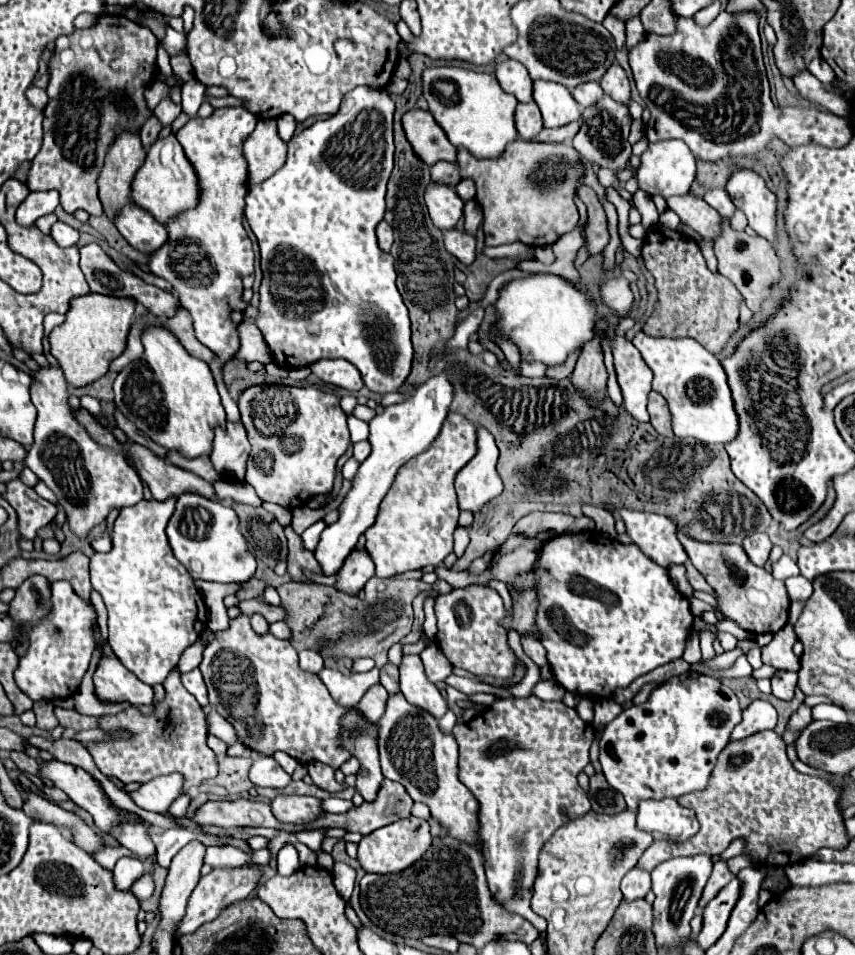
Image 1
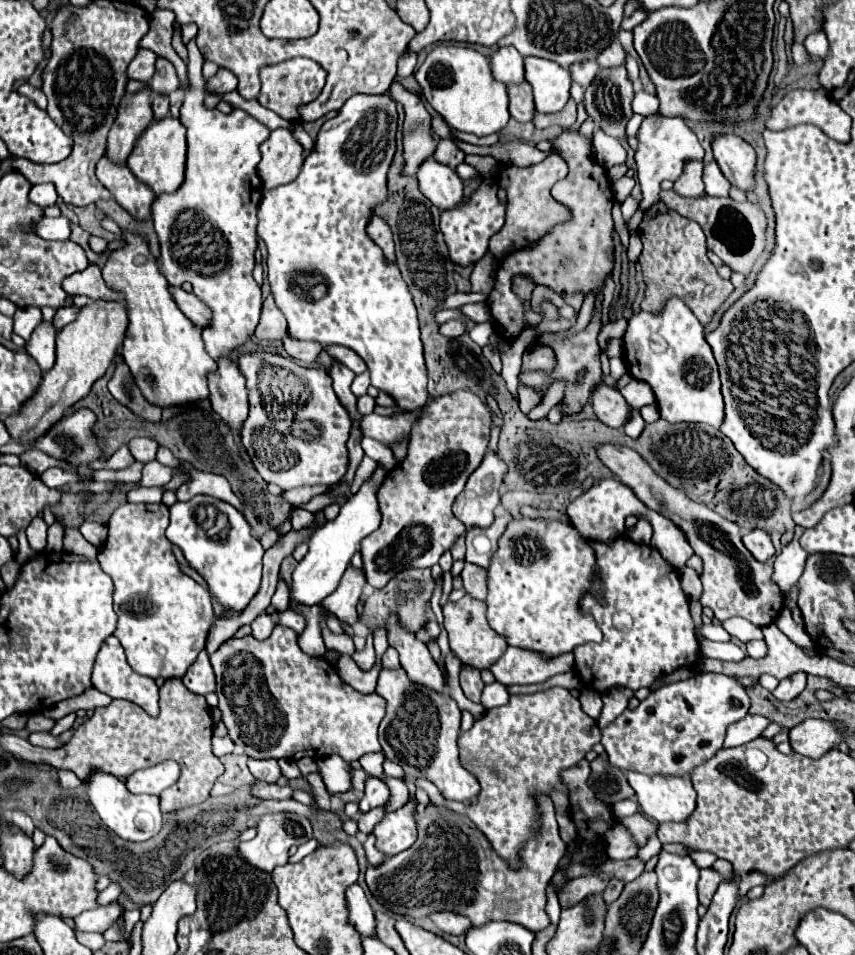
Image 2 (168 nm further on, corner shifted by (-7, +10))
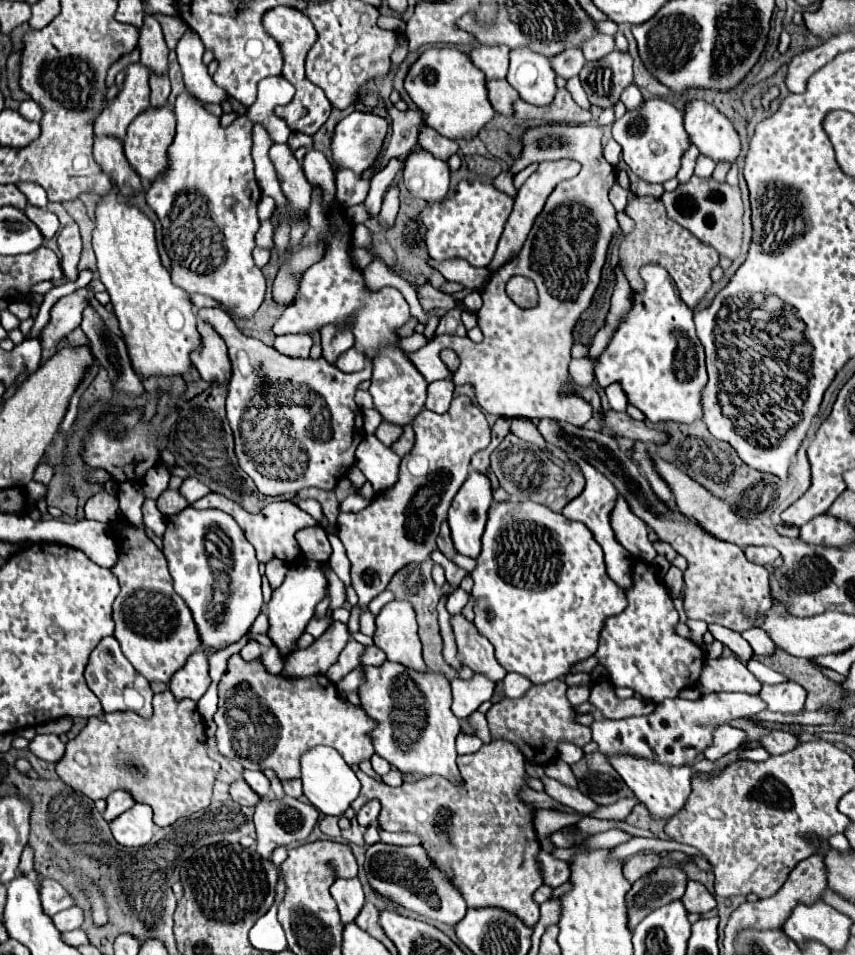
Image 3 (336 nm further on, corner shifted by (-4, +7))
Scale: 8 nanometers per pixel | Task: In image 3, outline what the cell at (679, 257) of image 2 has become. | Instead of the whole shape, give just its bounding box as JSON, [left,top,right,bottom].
[619,197,719,309]

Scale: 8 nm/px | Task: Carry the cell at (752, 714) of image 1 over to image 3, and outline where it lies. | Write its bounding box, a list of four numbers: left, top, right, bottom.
[703,725,747,761]

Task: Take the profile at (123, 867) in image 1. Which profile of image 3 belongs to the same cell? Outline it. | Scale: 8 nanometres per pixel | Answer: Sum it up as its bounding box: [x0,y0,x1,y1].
[51,907,83,933]

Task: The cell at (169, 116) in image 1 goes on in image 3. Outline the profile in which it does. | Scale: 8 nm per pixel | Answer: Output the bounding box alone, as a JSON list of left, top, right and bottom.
[139,17,169,75]

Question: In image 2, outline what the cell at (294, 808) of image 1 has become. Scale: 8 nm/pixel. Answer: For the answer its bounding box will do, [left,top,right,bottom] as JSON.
[252,782,292,800]

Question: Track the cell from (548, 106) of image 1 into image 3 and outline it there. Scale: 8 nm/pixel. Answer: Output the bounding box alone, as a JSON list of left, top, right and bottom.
[507,49,557,107]

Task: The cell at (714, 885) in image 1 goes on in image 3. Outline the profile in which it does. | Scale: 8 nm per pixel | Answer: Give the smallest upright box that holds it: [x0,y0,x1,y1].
[683,881,717,915]

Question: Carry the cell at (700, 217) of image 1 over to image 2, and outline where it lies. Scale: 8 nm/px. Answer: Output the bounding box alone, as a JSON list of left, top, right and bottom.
[674,160,704,196]

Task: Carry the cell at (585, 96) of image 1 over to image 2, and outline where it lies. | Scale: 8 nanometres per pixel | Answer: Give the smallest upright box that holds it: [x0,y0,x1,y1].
[570,60,600,88]

